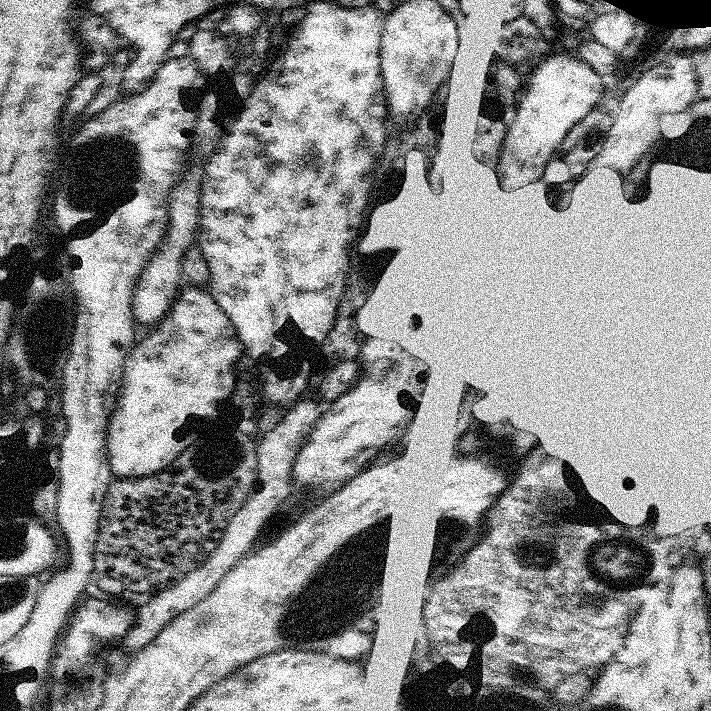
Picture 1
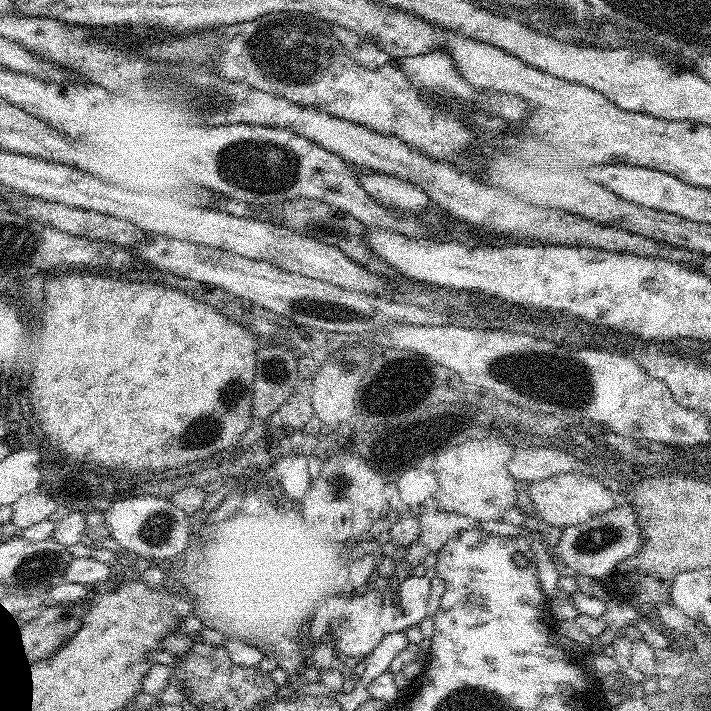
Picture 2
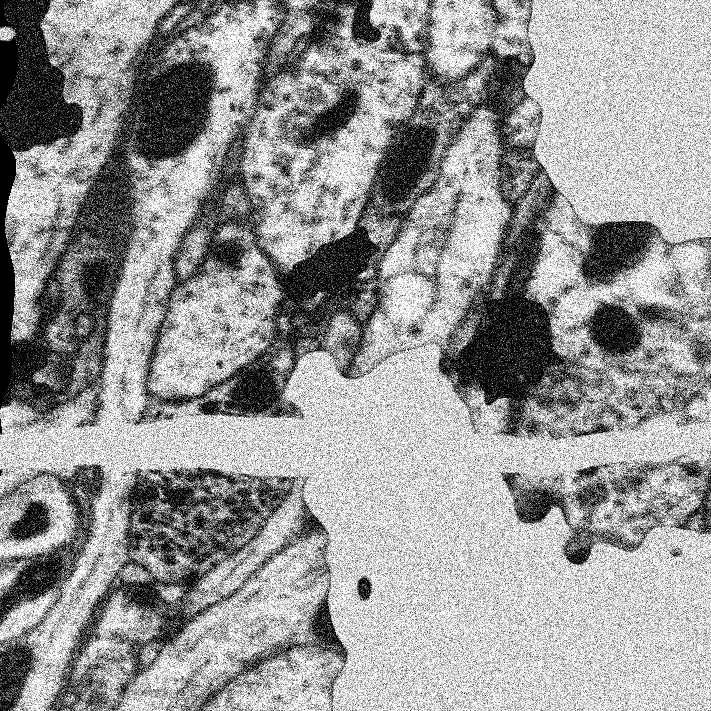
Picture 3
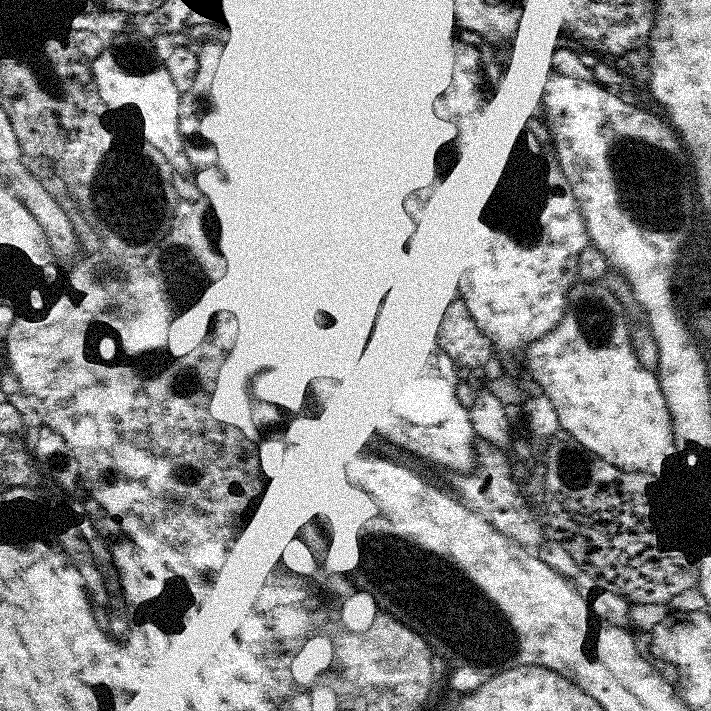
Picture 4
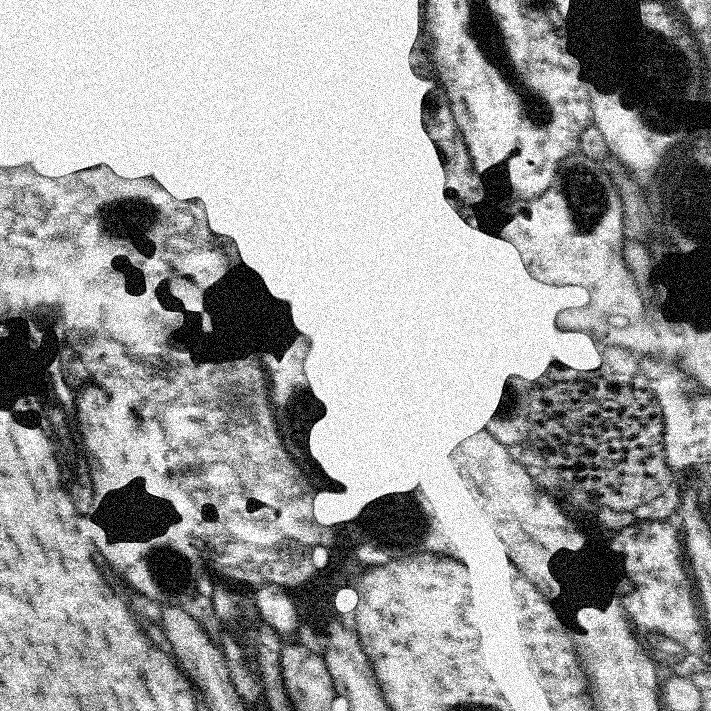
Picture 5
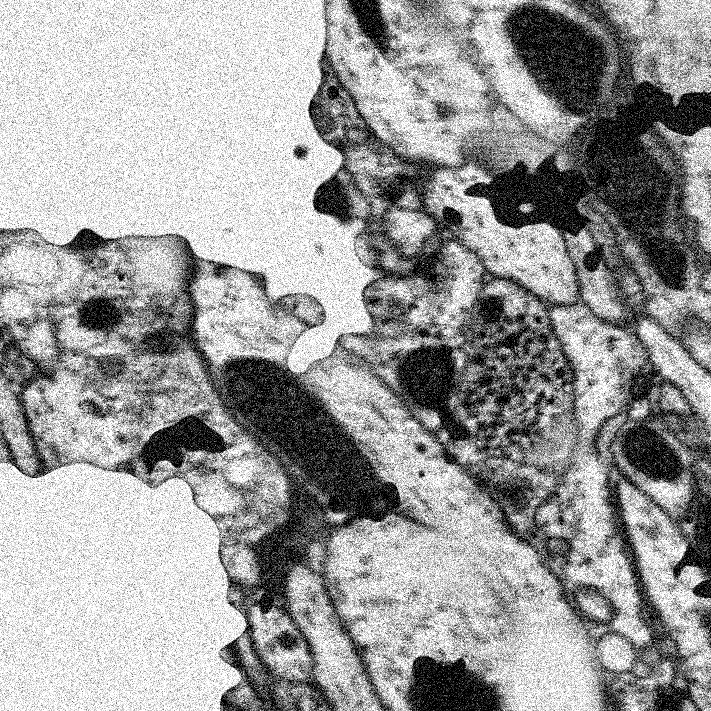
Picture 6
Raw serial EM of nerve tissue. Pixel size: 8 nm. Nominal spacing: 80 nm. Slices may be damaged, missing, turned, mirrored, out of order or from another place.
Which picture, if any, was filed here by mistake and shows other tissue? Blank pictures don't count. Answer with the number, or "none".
2

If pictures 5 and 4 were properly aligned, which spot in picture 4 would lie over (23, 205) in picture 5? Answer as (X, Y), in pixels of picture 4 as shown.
(57, 360)

